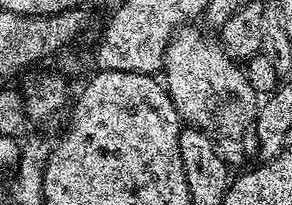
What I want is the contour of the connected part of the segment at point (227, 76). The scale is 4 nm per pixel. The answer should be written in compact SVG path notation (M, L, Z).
M185 26L176 32L175 36L165 50L162 69L162 80L168 90L168 97L174 102L176 113L181 121L187 122L191 127L199 128L205 132L216 144L221 158L230 166L236 166L244 160L244 139L249 139L256 123L258 111L258 89L248 79L247 71L237 61L229 56L228 51L215 35L207 36L199 32L196 26Z

